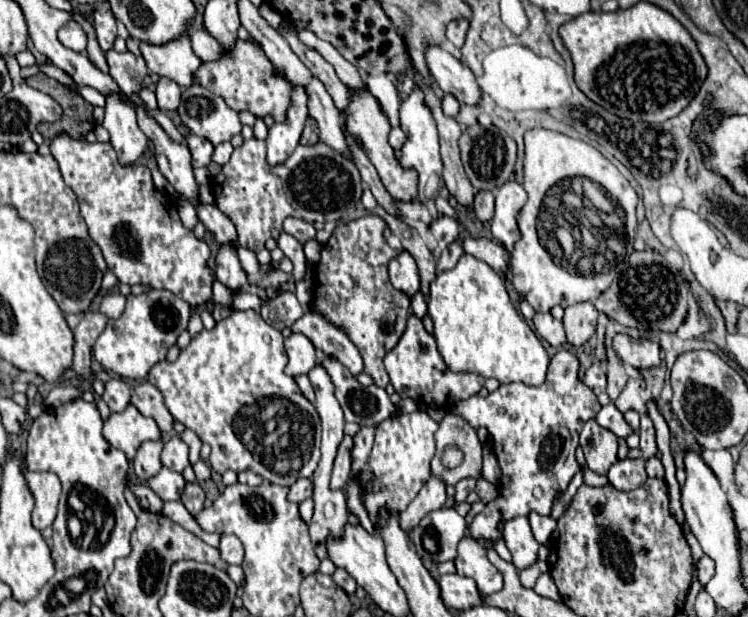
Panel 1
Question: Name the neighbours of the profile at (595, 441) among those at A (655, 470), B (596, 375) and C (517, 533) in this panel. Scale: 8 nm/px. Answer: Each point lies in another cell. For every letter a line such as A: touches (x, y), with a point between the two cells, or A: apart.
A: apart
B: apart
C: apart

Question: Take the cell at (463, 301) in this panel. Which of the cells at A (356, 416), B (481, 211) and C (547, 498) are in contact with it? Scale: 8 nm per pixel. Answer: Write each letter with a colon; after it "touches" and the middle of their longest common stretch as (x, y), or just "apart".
A: apart
B: apart
C: touches (527, 383)

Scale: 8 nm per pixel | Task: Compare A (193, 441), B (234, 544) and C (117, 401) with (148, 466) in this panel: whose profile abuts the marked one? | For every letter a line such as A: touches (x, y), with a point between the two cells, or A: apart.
A: apart
B: apart
C: apart

